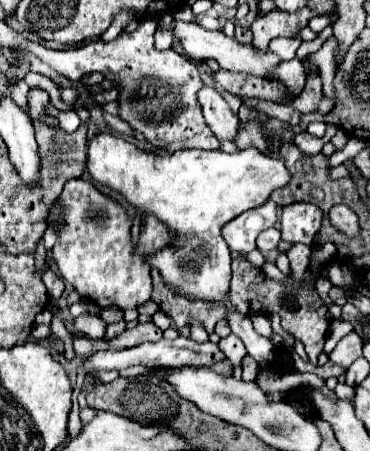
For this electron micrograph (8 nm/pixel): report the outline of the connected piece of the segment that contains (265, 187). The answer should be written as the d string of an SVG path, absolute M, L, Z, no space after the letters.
M99 132L87 146L87 168L93 180L121 192L137 210L143 212L143 216L155 214L177 236L173 238L173 244L149 258L149 264L159 268L163 280L177 292L185 296L189 294L193 300L223 302L227 306L231 332L243 340L247 354L261 368L275 364L277 348L271 340L253 330L249 316L231 308L231 254L223 242L221 226L245 210L265 204L273 190L287 186L289 170L285 164L253 148L231 154L221 150L179 150L171 156L157 156L143 152L109 132Z

